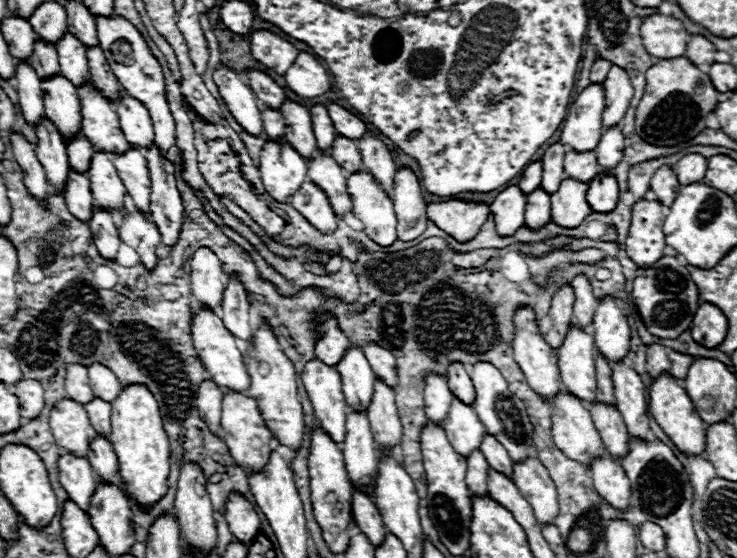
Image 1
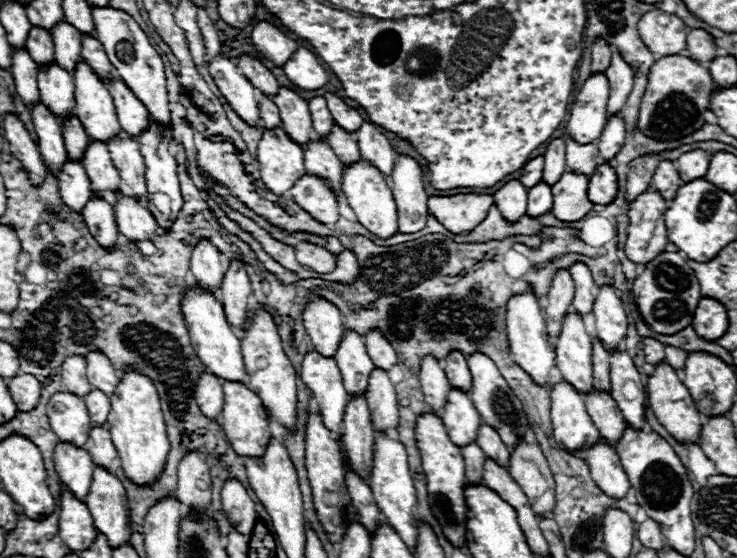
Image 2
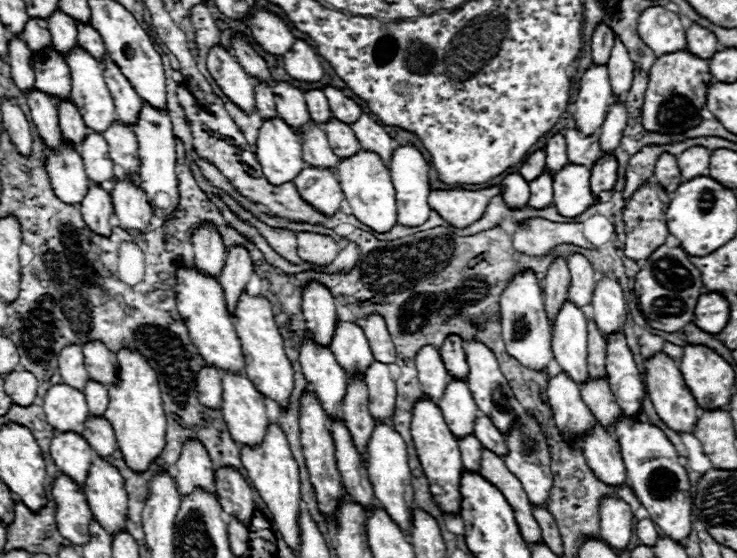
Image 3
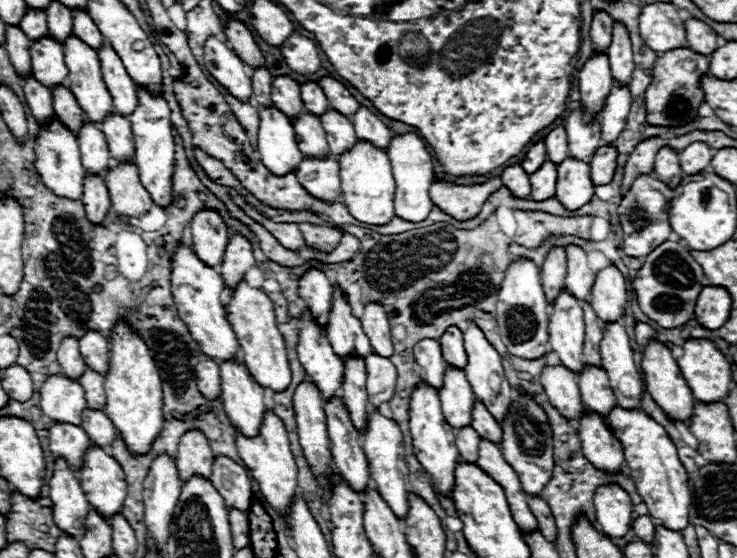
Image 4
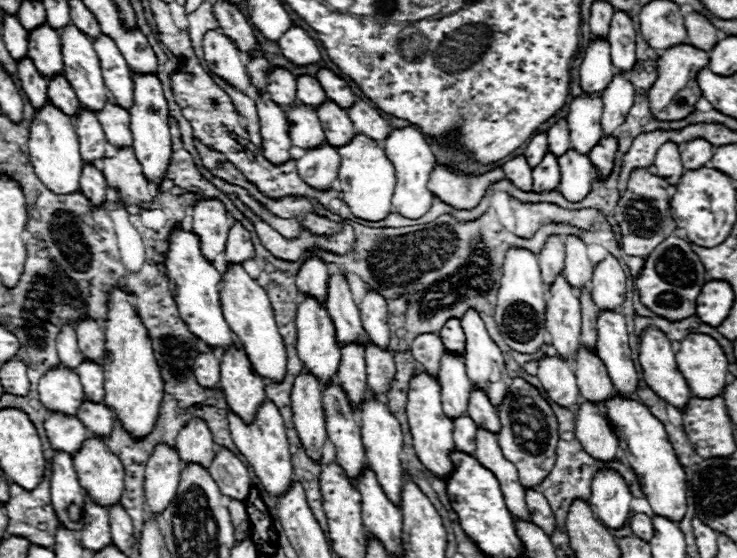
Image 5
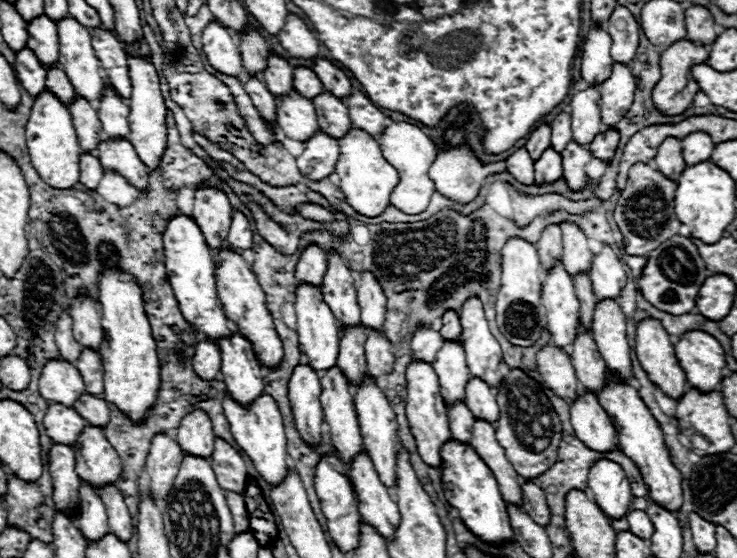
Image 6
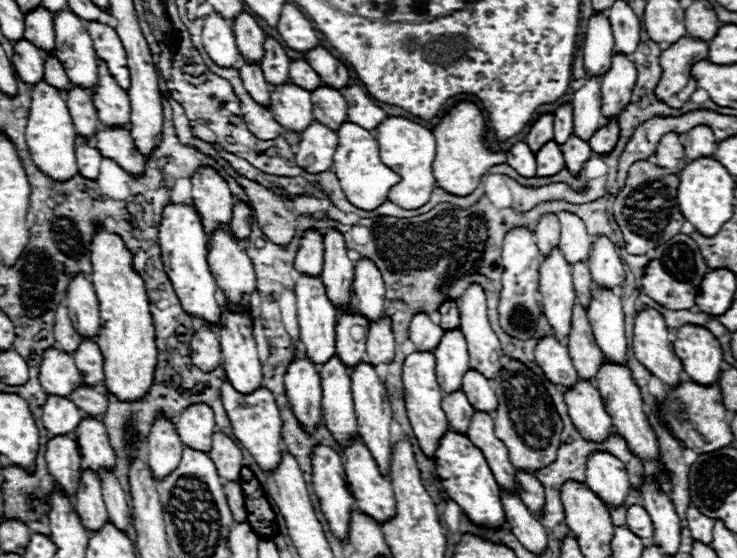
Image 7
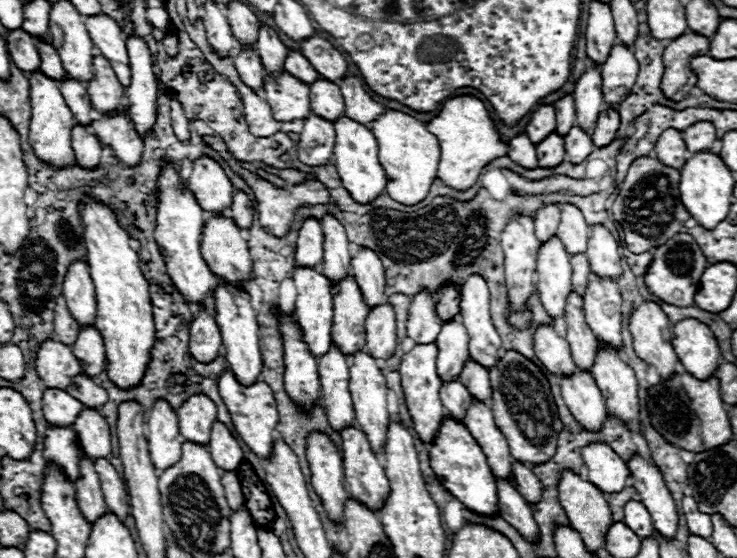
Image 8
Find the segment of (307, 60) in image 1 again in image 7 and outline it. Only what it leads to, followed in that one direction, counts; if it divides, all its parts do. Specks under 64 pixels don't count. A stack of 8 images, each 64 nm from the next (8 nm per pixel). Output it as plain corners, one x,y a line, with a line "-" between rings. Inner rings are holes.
290,2
284,4
282,16
276,28
284,38
284,42
298,52
306,52
320,42
316,36
316,30
312,28
312,22
300,12
296,4
290,4

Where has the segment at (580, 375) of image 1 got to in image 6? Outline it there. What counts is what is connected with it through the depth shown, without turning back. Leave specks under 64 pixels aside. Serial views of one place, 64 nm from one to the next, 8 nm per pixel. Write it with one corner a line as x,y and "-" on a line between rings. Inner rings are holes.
556,260
552,270
544,276
542,304
546,308
546,326
552,334
552,342
560,348
572,344
576,338
580,304
572,276
564,270
562,260

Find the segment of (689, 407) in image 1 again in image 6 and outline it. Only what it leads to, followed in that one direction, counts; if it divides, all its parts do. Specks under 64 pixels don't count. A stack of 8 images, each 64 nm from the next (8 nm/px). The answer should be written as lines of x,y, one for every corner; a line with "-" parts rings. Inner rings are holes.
648,316
636,326
636,356
648,378
658,384
668,396
680,398
686,390
686,376
674,356
674,344
664,326

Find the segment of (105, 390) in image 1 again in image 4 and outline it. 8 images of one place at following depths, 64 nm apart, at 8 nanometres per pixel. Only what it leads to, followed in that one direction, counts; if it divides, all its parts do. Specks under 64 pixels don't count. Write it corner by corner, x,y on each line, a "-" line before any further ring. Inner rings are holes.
88,330
78,342
84,362
104,376
108,372
108,340
100,336
100,332

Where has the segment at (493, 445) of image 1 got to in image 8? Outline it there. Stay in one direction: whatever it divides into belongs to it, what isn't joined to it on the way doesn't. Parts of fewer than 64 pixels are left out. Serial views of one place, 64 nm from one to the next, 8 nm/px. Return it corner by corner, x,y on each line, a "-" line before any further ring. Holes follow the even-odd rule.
472,358
464,362
460,380
468,388
468,392
480,400
490,400
492,398
492,386
488,378
488,370
482,364
476,364

